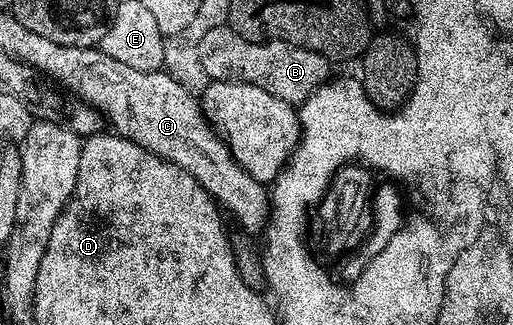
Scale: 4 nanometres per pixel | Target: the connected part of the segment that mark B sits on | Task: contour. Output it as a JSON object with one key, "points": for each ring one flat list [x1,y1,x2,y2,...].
{"points":[[227,25,210,29,202,37,199,56,202,57,203,69,212,81,235,79,238,83,258,85,258,89,266,89,266,93,282,97,282,101,293,105,303,103,310,93,330,79,330,61,325,55,277,39,266,43,250,43]]}

